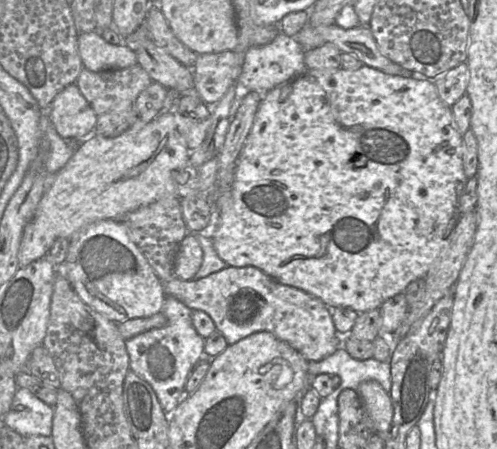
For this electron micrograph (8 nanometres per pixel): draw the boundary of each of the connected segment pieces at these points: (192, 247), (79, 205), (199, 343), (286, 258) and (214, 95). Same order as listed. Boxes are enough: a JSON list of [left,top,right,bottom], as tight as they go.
[[174,232,203,280],[18,111,190,268],[125,295,205,415],[205,65,468,314],[193,51,243,105]]

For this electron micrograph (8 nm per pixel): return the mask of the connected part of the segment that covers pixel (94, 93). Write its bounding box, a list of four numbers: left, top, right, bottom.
[76,64,152,116]

